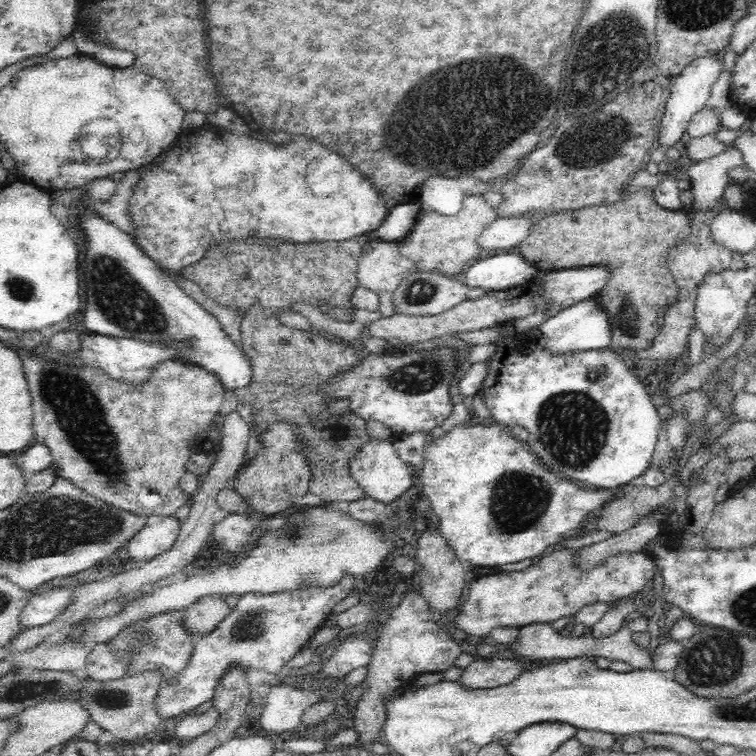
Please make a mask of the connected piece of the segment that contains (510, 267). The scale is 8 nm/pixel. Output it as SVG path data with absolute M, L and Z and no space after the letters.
M498 254L491 258L480 259L471 267L468 267L466 273L461 278L469 289L482 288L488 293L506 292L516 290L542 276L541 271L532 266L528 266L518 254Z

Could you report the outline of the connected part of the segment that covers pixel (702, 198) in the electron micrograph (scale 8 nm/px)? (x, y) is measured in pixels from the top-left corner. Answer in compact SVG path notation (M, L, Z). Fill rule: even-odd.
M736 148L726 149L714 157L693 162L687 168L687 172L692 182L693 187L690 191L694 195L694 199L690 204L683 204L681 207L682 212L688 214L688 216L703 215L718 207L723 200L722 196L724 195L726 184L732 179L734 169L738 167L738 164L743 164L743 160L742 154Z

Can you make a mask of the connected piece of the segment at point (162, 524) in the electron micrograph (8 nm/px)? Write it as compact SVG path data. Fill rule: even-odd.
M174 516L154 518L129 541L126 556L129 562L146 562L166 552L179 533L181 521Z

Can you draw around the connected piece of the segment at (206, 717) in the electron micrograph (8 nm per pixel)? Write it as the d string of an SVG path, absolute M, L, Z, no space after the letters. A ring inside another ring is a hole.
M207 705L200 711L188 714L177 722L175 737L181 740L196 739L211 731L222 719L222 712L215 706Z

